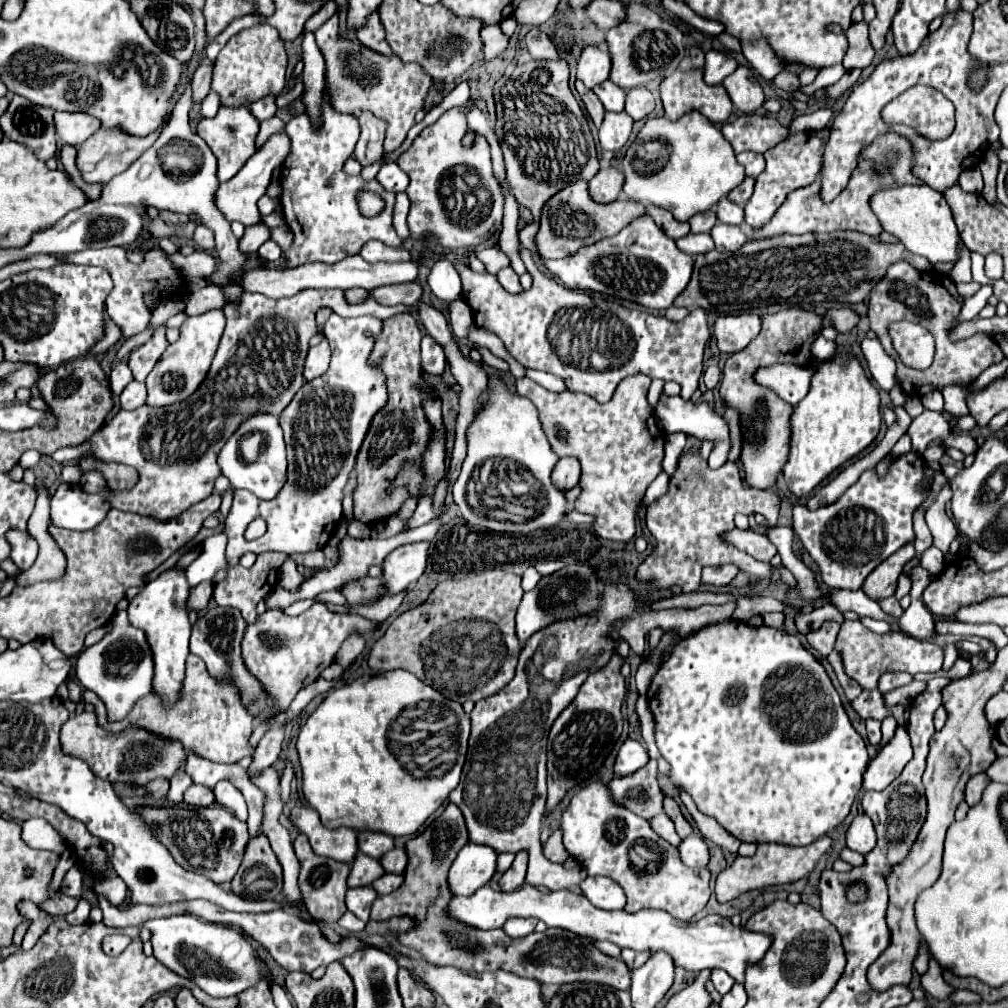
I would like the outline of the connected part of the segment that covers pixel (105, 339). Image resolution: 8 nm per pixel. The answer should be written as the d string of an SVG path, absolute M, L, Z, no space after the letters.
M105 318L103 320L103 336L101 336L101 340L97 342L97 344L93 344L91 346L91 354L101 354L101 352L107 352L115 342L119 340L119 326L115 326L115 322L113 320L109 320L109 318Z

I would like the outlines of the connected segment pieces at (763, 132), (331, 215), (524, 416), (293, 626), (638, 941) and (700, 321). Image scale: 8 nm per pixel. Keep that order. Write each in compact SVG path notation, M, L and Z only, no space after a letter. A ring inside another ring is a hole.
M741 114L735 122L725 122L721 132L731 142L735 154L745 150L765 152L789 136L785 126L781 126L773 116L763 114Z
M327 102L323 106L323 126L319 134L315 134L315 130L311 128L307 114L295 116L285 128L291 140L291 152L283 164L281 204L285 222L295 234L291 250L283 254L289 262L289 268L315 260L339 262L345 256L357 254L367 240L381 240L389 246L403 244L391 224L395 194L387 192L377 180L365 182L359 176L347 176L343 172L343 164L351 156L351 152L354 152L360 136L361 128L357 118L331 110ZM361 190L371 190L385 200L385 208L379 216L367 218L361 214L357 202Z
M491 374L489 376L489 384L483 390L483 394L479 396L479 406L475 410L473 422L467 428L467 456L461 468L461 474L457 478L457 482L453 484L453 500L455 504L461 508L463 518L467 520L467 524L477 526L485 532L501 532L501 534L529 534L533 530L541 530L541 528L549 528L555 526L567 510L567 502L563 496L563 490L555 488L551 484L551 470L557 464L557 454L553 454L543 430L541 430L541 422L537 418L537 410L533 406L531 400L519 396L519 394L511 394L507 384L503 382L503 378L499 374ZM487 458L511 458L515 462L519 462L521 466L525 466L545 488L545 498L547 498L547 506L535 516L529 518L525 522L499 522L499 520L491 520L487 516L479 516L473 512L473 508L467 502L467 482L471 478L471 472L477 464L485 462Z
M315 602L299 616L287 616L281 610L267 610L265 614L257 616L257 622L245 630L245 638L241 642L243 660L247 662L251 674L255 674L263 682L263 688L279 702L279 706L287 708L301 688L317 680L321 670L335 662L341 644L351 634L369 636L377 628L379 622L367 620L353 612L331 612L321 602Z
M529 884L513 892L497 892L489 886L483 886L473 896L453 896L447 904L445 916L477 930L493 930L501 928L509 918L533 916L537 920L543 920L549 928L567 928L579 936L589 938L591 942L607 940L617 944L619 948L631 948L635 952L649 954L663 950L673 958L677 968L681 966L689 972L721 968L737 982L743 982L745 964L749 960L757 960L757 956L763 958L763 954L771 946L765 934L747 932L739 926L733 926L729 918L717 914L709 914L697 922L681 922L663 910L639 910L635 914L629 914L625 910L607 912L593 906L583 894L569 890L541 892Z
M527 249L520 257L533 276L531 290L521 294L509 294L489 272L473 272L469 264L453 262L463 284L461 296L471 306L477 328L497 334L519 364L551 372L565 382L565 390L589 394L597 402L609 402L617 384L633 374L669 378L681 384L683 400L693 396L703 372L703 350L711 336L703 310L691 310L685 322L671 322L645 310L629 310L599 294L571 292L557 284L537 270Z

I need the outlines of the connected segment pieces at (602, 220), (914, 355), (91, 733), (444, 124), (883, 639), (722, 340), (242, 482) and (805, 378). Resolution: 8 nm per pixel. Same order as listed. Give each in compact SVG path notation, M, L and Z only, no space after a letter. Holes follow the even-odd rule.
M579 180L567 188L563 188L555 198L547 202L541 214L541 226L537 232L537 248L541 258L567 258L579 252L583 246L591 246L603 238L619 234L633 220L647 214L647 208L633 200L615 200L609 204L593 202L587 192L587 182Z
M901 320L889 324L889 336L901 358L909 368L927 368L933 362L933 336L920 324Z
M93 712L75 714L63 724L61 748L63 754L87 762L91 772L107 782L137 782L143 786L159 776L171 778L177 770L185 768L183 750L179 750L179 746L171 746L171 742L163 742L163 738L151 738L147 730L139 730L135 726L119 734L105 732L97 726Z
M451 108L435 124L427 126L397 160L411 178L407 186L411 200L407 222L415 240L425 240L427 234L433 234L433 242L441 248L475 248L501 226L505 206L503 184L495 178L489 144L483 136L477 136L471 148L461 146L467 128L465 114L459 108Z
M845 620L835 650L843 656L845 674L861 684L863 690L877 690L877 682L887 672L939 672L943 666L943 650L933 642L921 642L903 632L875 634L867 630L859 620Z
M757 314L739 316L719 316L713 324L713 334L717 348L723 354L735 354L743 350L761 330L761 320Z
M259 412L249 416L247 420L241 422L241 426L231 434L231 438L225 442L225 446L219 452L217 458L221 472L229 478L231 486L235 490L243 488L253 492L255 496L263 498L263 500L271 500L275 498L277 490L283 486L283 478L285 478L285 470L287 470L287 460L285 460L285 442L283 442L283 430L279 426L279 418L275 418L273 414L267 412ZM247 432L263 432L265 434L265 448L263 448L263 456L259 456L255 462L245 462L241 458L241 450L239 450L239 440L247 434Z
M775 364L771 368L761 368L755 372L755 380L763 386L769 386L785 402L797 404L809 392L813 370L809 366L797 364Z

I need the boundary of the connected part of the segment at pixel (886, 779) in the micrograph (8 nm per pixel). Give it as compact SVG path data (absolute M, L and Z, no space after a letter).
M897 726L893 738L877 750L875 758L869 762L863 774L863 788L865 790L885 790L887 784L901 774L903 766L911 760L913 750L909 742L909 734L905 726Z

